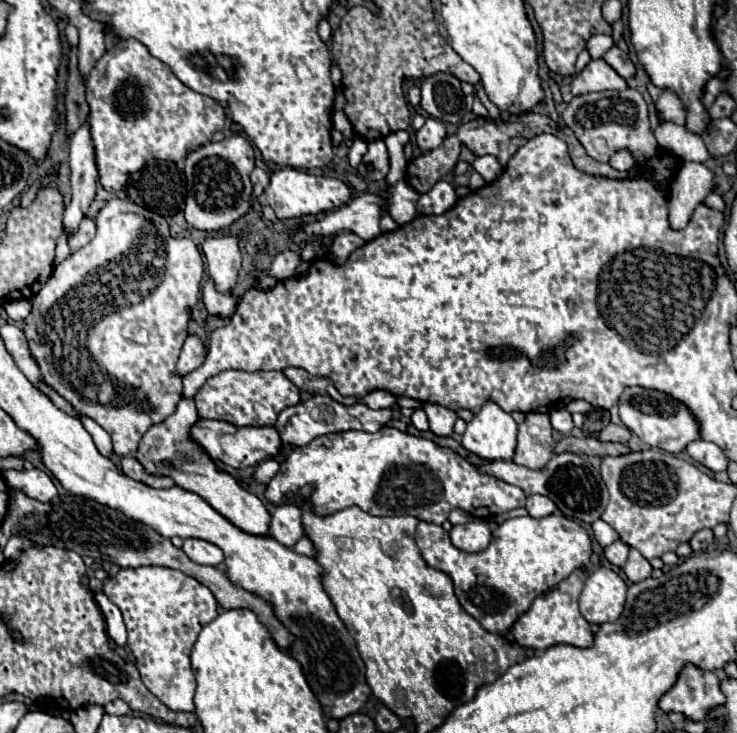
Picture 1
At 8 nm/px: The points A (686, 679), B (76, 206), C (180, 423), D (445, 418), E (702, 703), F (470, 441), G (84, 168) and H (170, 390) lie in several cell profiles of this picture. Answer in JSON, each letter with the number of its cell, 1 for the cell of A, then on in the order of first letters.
{"A":1,"B":2,"C":3,"D":4,"E":1,"F":5,"G":2,"H":6}

